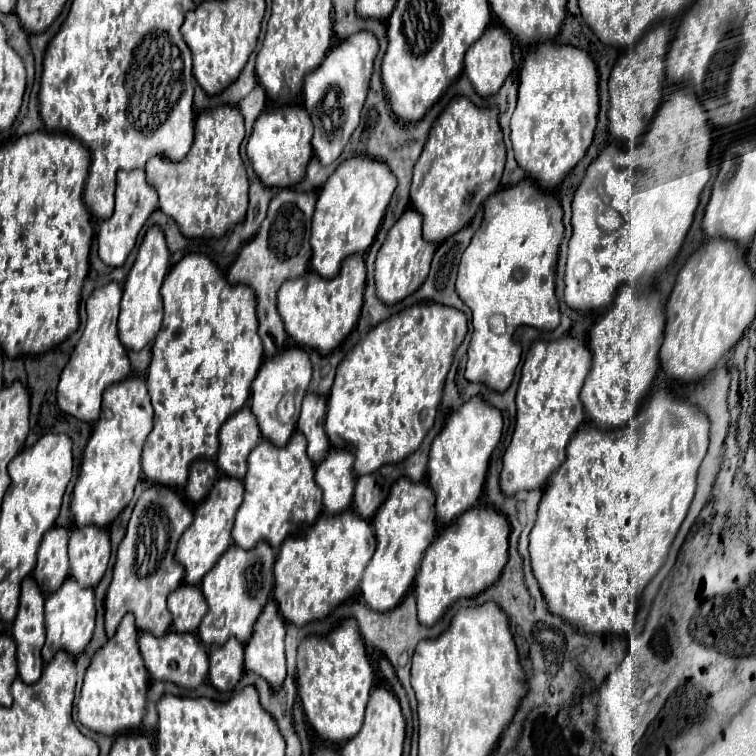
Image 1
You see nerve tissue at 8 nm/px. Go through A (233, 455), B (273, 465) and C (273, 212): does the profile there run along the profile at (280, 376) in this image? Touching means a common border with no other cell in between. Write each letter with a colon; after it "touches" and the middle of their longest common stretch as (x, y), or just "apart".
A: touches (255, 419)
B: touches (278, 445)
C: touches (276, 353)

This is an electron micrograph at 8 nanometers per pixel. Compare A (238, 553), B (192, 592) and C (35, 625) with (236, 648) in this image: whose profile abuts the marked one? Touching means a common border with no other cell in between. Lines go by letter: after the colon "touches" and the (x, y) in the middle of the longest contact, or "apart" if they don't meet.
A: touches (226, 641)
B: apart
C: apart

